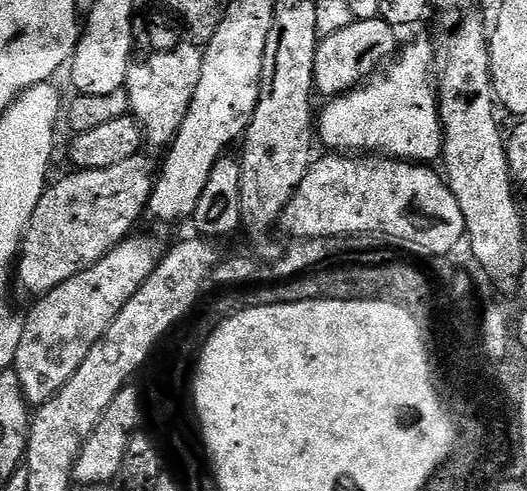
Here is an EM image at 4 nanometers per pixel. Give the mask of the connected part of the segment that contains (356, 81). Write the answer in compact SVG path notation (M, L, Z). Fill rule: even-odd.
M378 16L355 20L337 33L322 37L315 56L314 89L326 98L354 91L376 73L379 62L384 63L398 51L397 36L398 31Z

